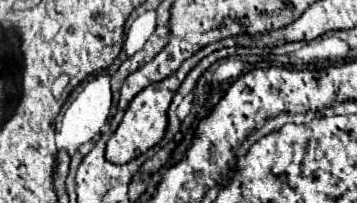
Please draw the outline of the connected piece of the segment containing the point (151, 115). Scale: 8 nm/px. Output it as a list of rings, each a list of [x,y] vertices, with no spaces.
[[[179,71],[159,83],[145,87],[139,95],[135,95],[135,99],[129,103],[117,131],[107,141],[105,159],[111,163],[117,163],[117,165],[123,165],[123,163],[129,163],[133,157],[137,157],[139,153],[145,153],[147,149],[151,149],[155,143],[159,143],[165,133],[165,127],[167,127],[167,107],[177,89],[179,89]]]

